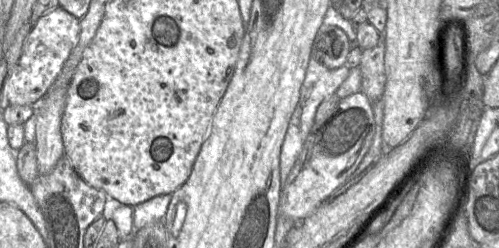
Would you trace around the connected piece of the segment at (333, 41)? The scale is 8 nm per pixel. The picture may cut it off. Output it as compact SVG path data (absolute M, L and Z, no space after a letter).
M322 24L312 47L314 46L321 52L323 65L329 69L336 69L344 65L354 43L340 27Z

